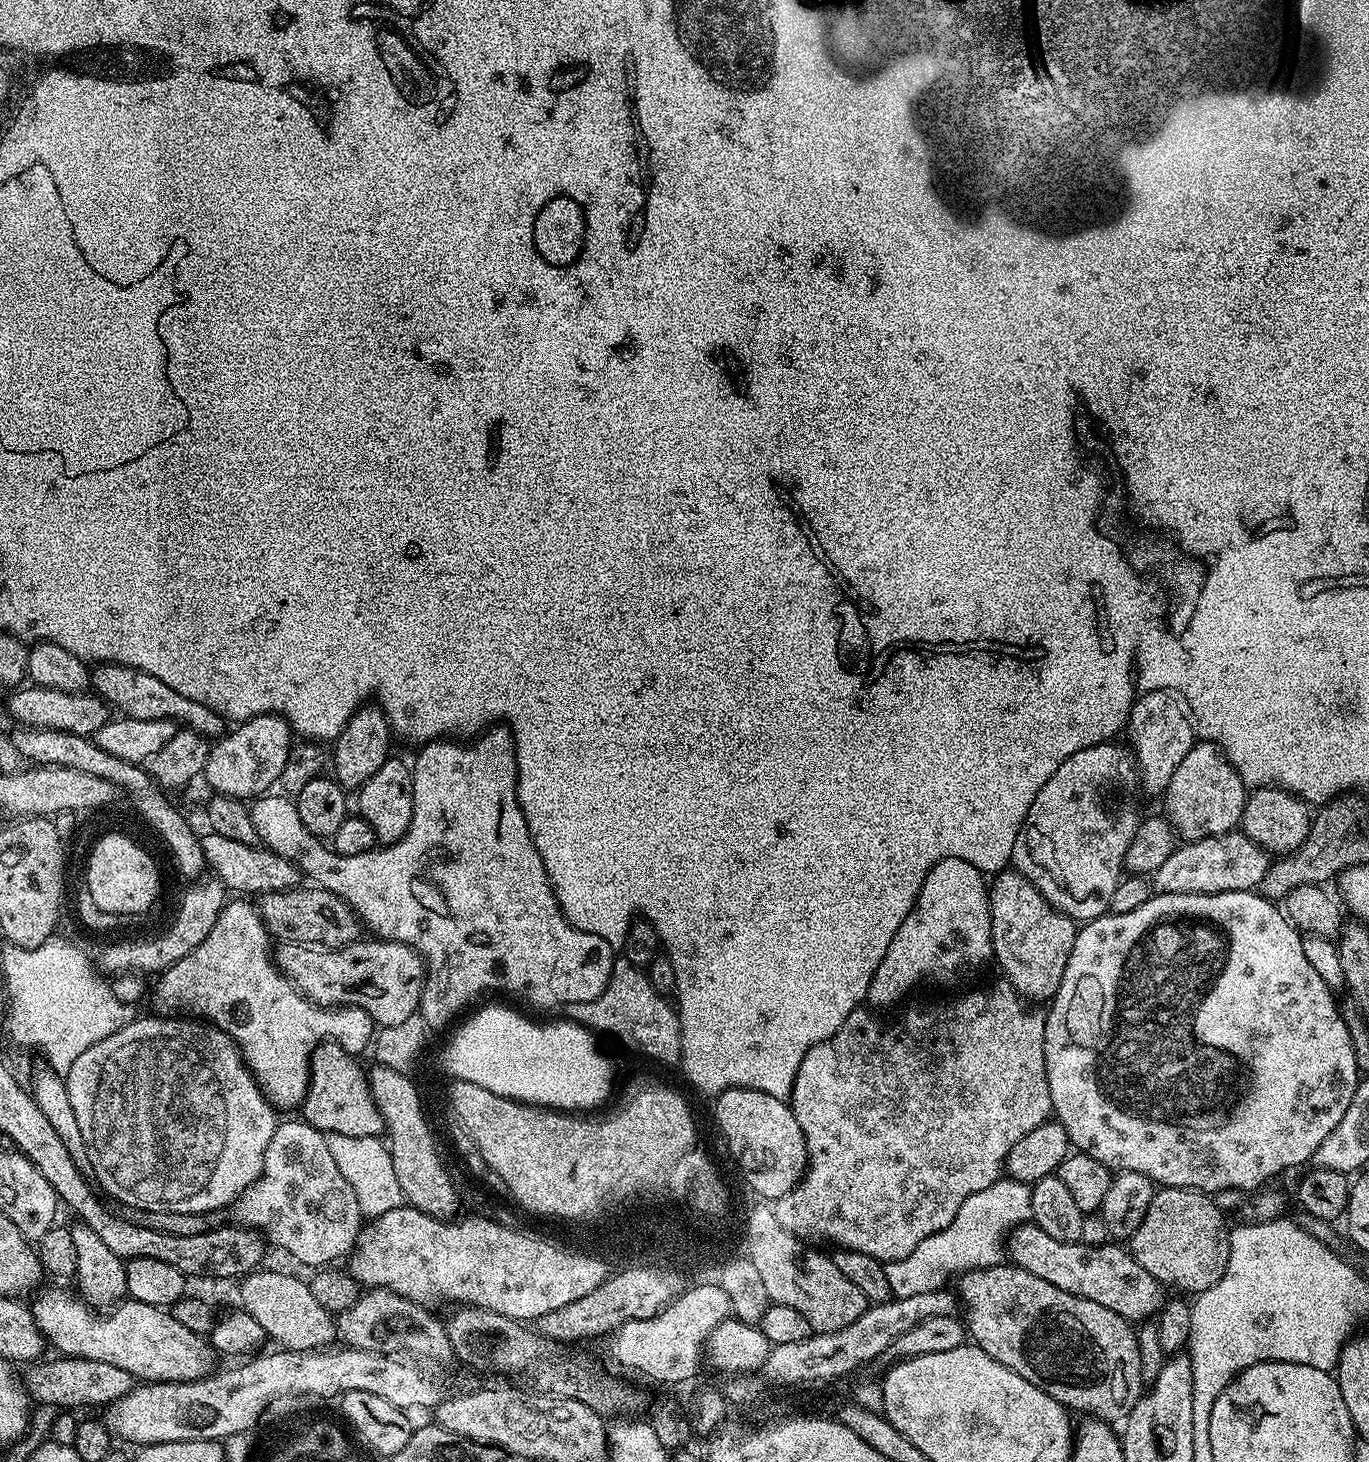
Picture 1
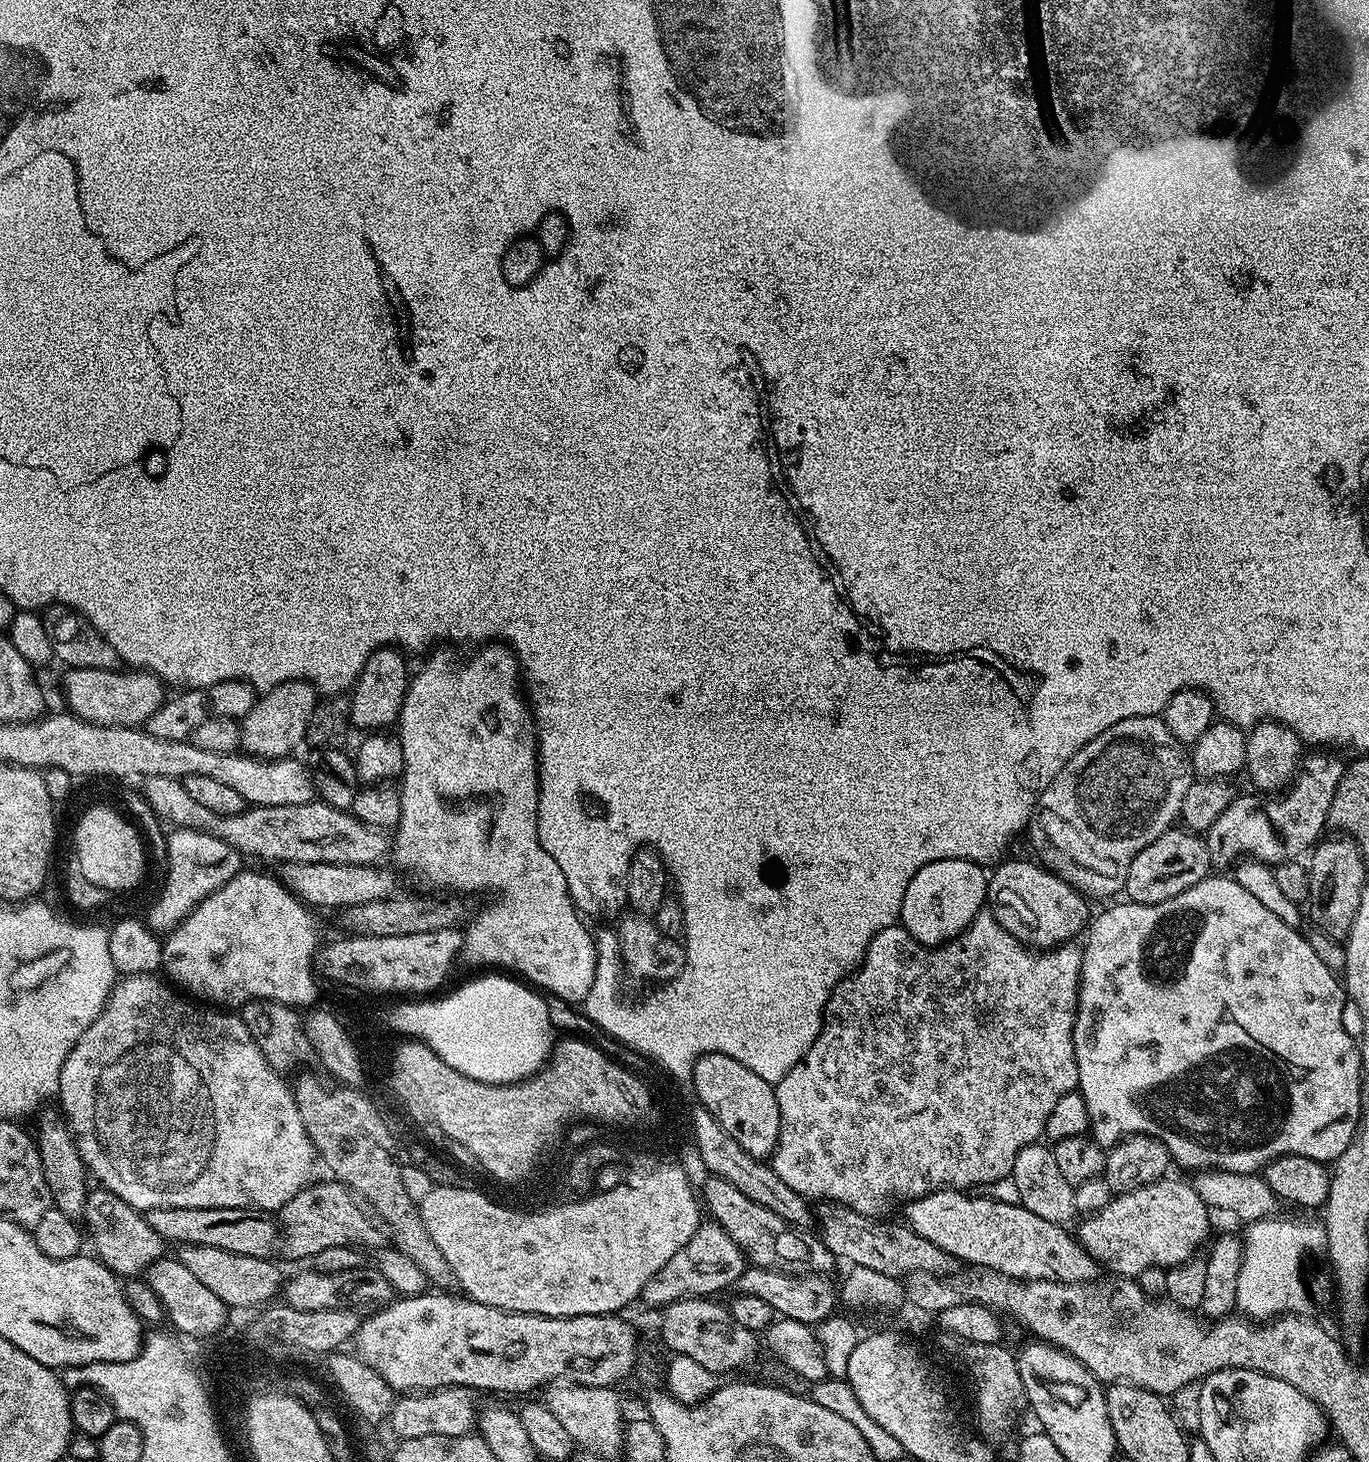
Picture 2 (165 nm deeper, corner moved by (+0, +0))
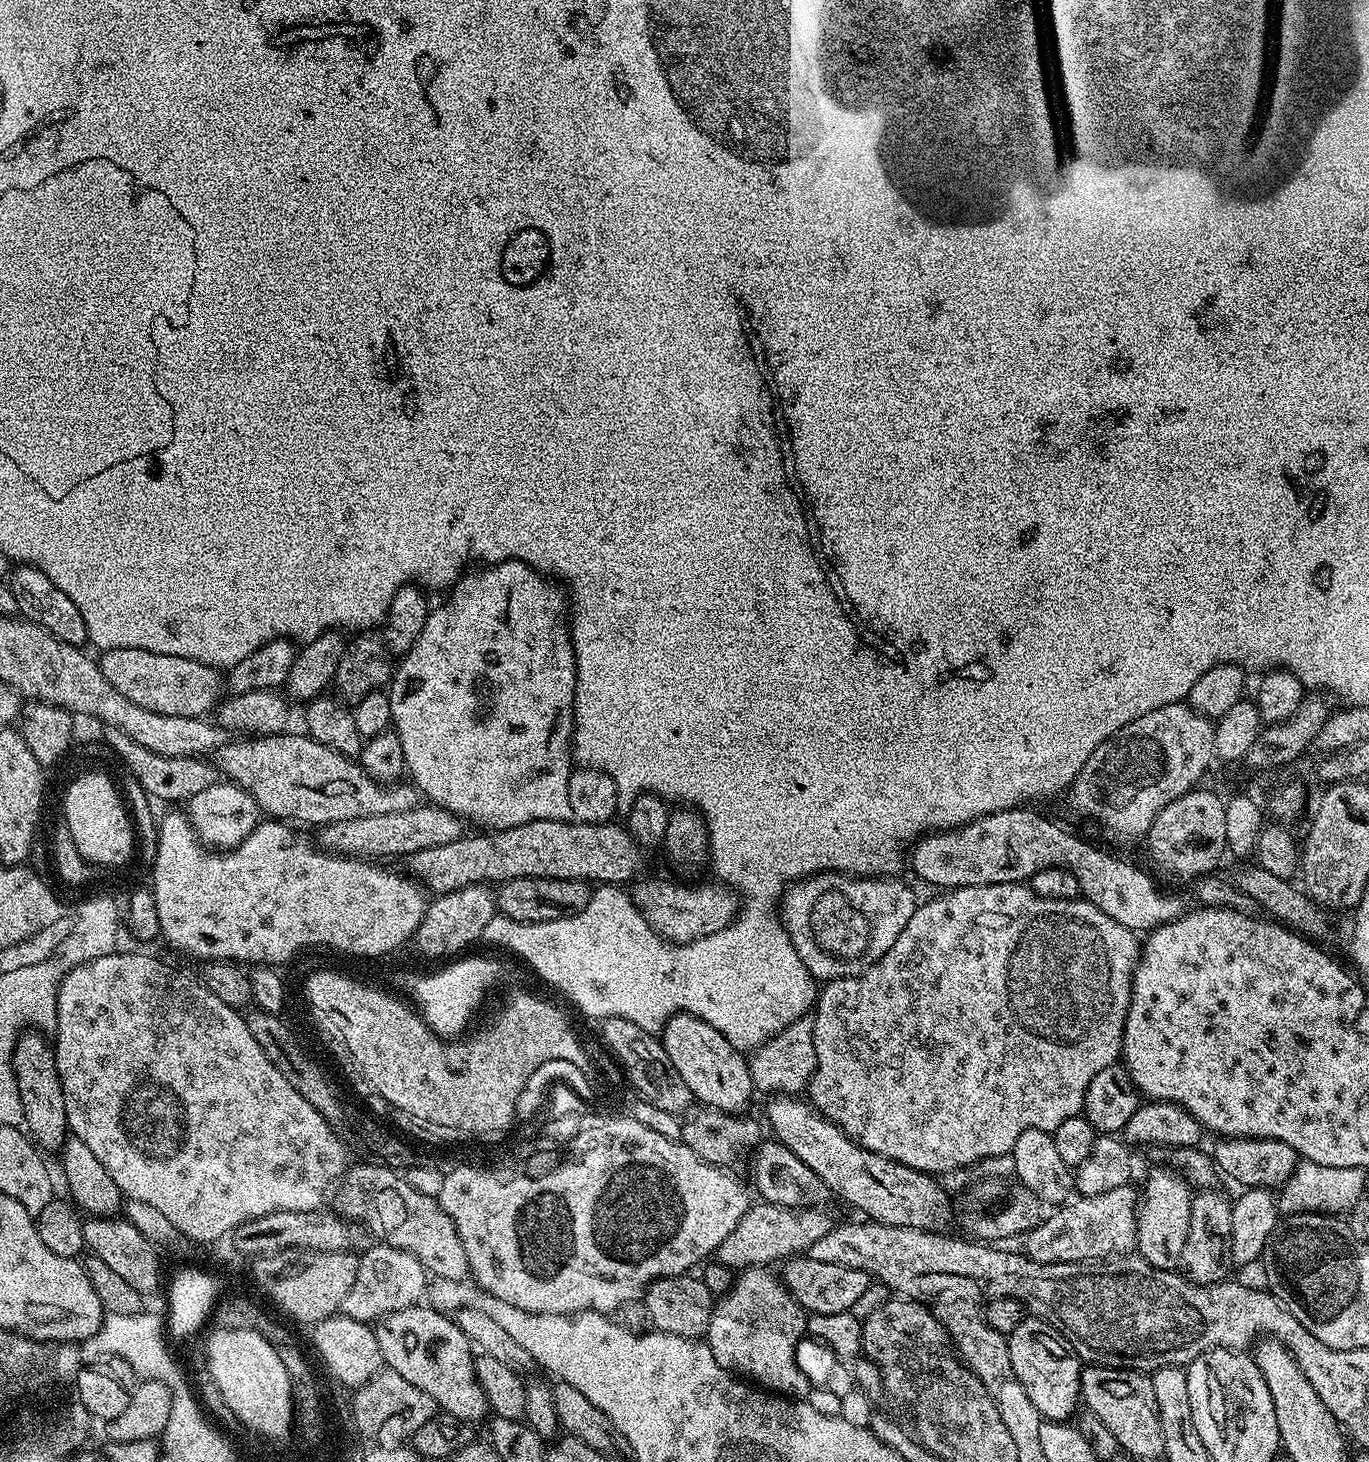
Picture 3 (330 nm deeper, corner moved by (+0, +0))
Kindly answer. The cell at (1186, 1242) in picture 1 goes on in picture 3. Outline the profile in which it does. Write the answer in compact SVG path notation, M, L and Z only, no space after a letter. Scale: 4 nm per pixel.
M1126 1183L1118 1186L1118 1190L1110 1190L1110 1194L1080 1196L1057 1207L1053 1216L1045 1215L1027 1233L1023 1251L1028 1259L1036 1264L1082 1264L1131 1253L1136 1247L1138 1205L1138 1192L1132 1187Z

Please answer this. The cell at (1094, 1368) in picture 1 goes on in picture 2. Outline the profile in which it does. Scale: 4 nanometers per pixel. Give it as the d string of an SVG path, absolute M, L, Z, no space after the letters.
M824 1202L818 1208L819 1239L823 1240L833 1256L841 1261L849 1260L849 1265L866 1266L866 1270L897 1278L907 1278L913 1272L942 1277L957 1271L958 1261L946 1254L946 1250L934 1246L934 1242L914 1234L914 1230L907 1224L884 1223L888 1222L875 1216L858 1214L858 1210L844 1204Z

